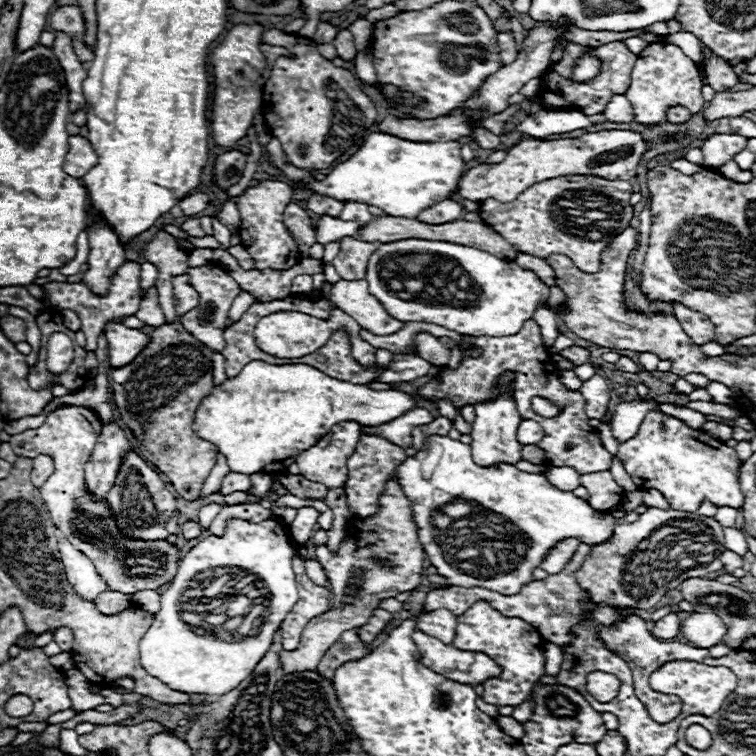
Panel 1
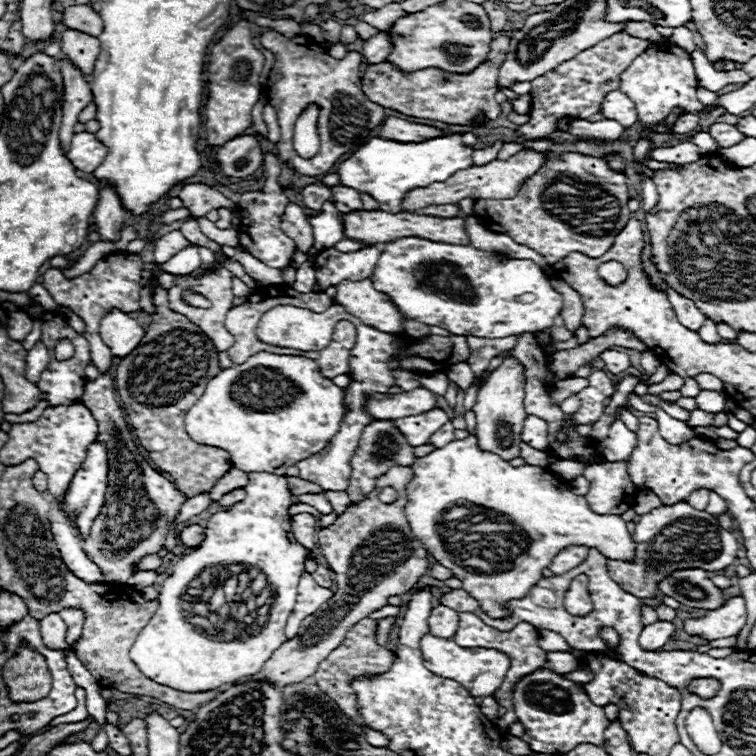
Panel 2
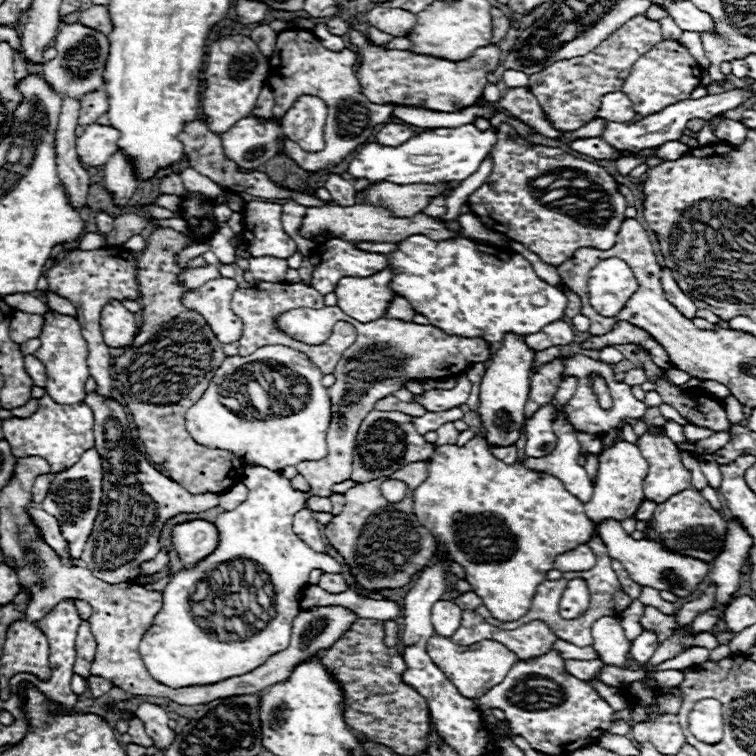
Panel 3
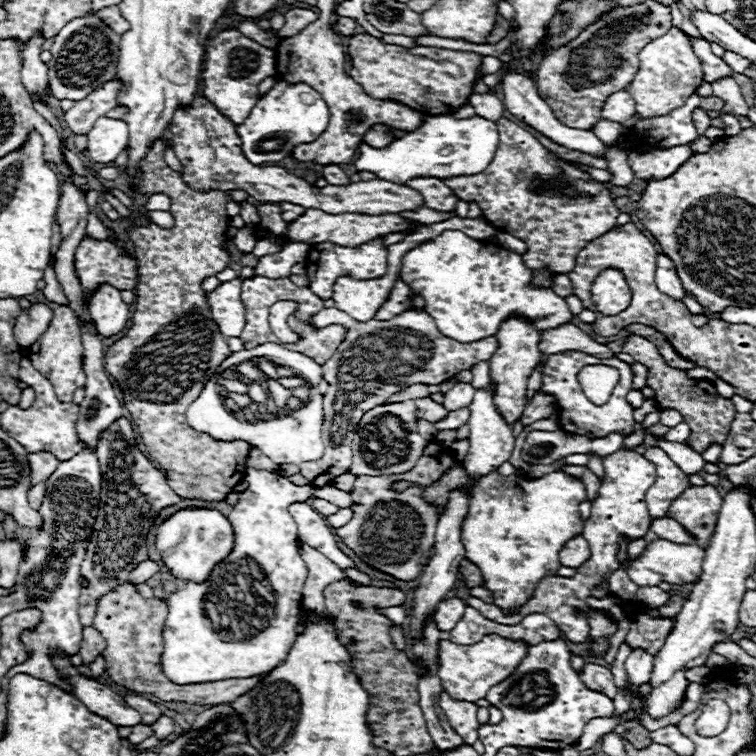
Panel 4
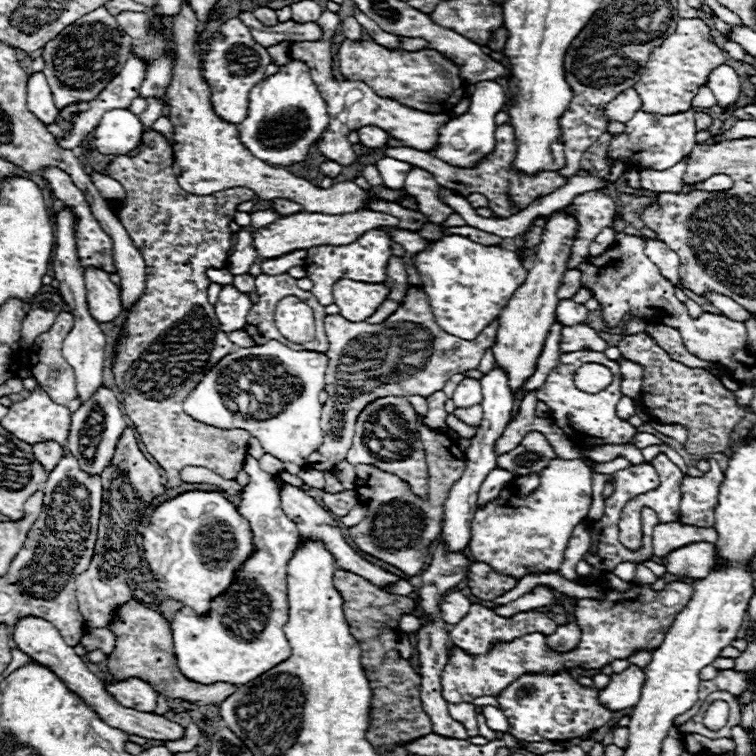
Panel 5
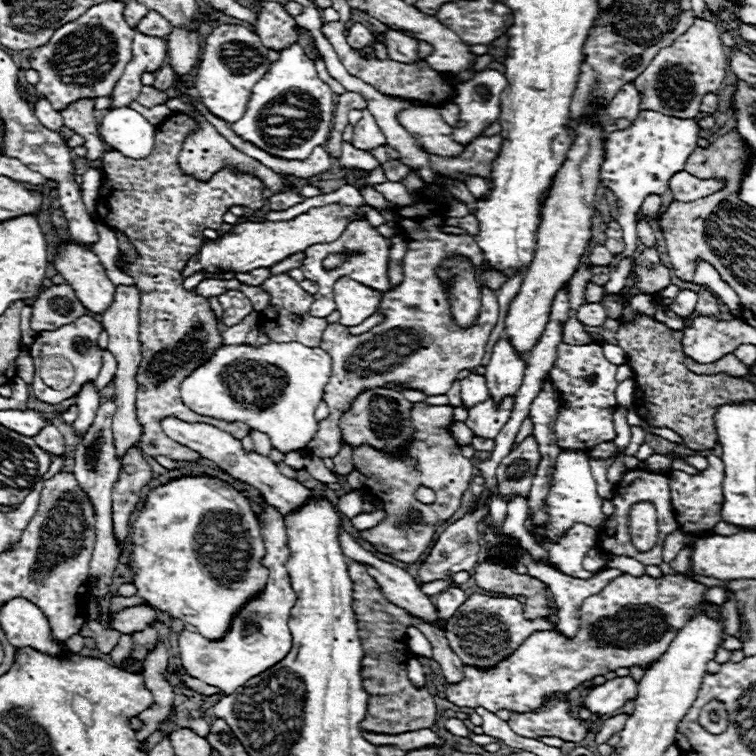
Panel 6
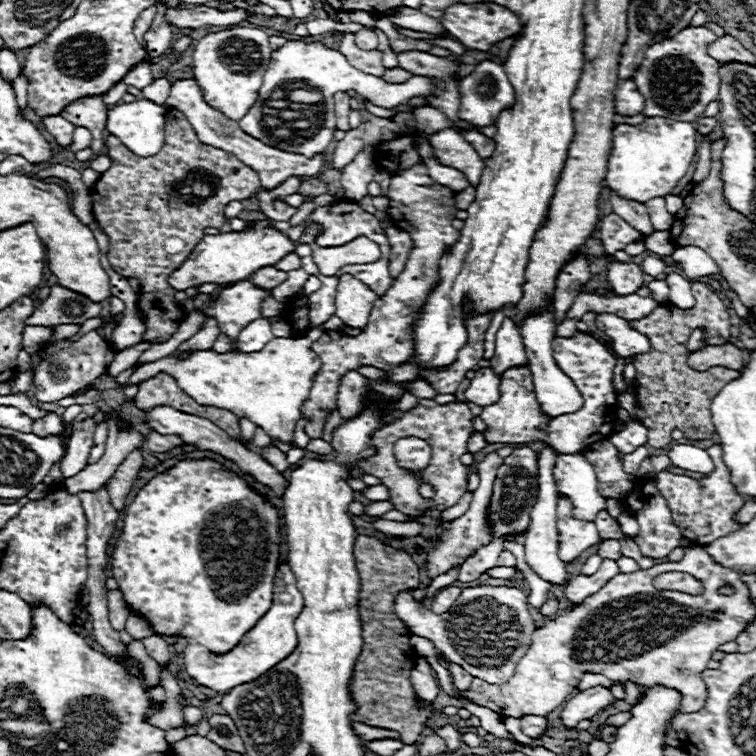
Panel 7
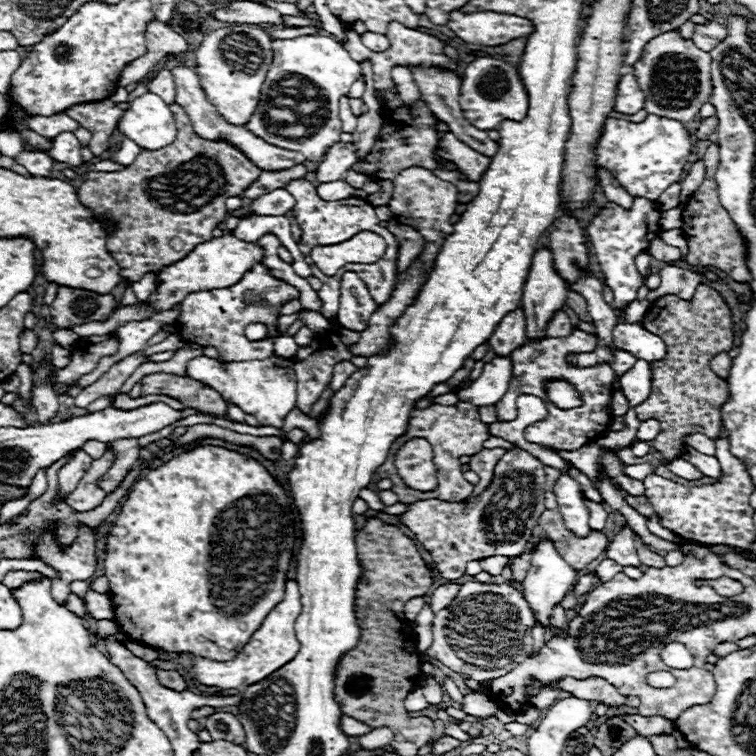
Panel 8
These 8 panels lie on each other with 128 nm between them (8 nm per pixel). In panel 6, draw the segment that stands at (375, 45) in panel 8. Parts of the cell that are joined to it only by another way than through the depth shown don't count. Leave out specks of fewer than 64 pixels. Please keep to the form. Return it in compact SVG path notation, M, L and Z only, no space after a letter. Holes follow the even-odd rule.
M352 24L350 30L348 30L348 42L350 42L350 46L354 46L354 48L372 46L374 40L376 40L374 34L372 34L366 26L362 26L362 24Z

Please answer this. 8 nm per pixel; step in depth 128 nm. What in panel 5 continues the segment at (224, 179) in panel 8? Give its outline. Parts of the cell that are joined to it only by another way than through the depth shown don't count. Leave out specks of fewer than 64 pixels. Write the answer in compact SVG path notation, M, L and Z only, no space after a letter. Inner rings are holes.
M148 130L144 134L140 152L136 156L114 156L114 160L106 168L106 174L118 180L126 192L124 200L110 200L112 212L124 224L130 240L140 250L146 262L146 290L138 306L128 314L128 324L126 324L128 336L122 340L120 346L116 346L112 366L114 366L116 386L122 390L126 416L134 422L138 434L142 436L140 440L146 452L152 454L152 458L164 468L168 478L166 486L180 484L182 480L178 474L186 466L204 466L224 478L236 478L238 470L244 466L250 434L242 428L222 430L216 426L206 426L186 416L182 410L182 402L186 394L214 366L214 362L232 352L230 340L226 332L220 328L214 306L206 298L206 288L210 286L206 268L226 266L230 252L230 236L232 236L228 234L230 232L228 224L232 222L236 208L242 202L248 202L256 196L252 190L242 190L238 186L234 190L220 190L218 194L210 196L188 194L178 186L176 176L172 172L172 160L174 160L172 152L174 152L172 144L160 132ZM250 274L234 276L234 280L232 280L232 286L234 286L238 292L246 294L246 296L250 298L250 302L256 302L256 300L258 300L258 294L254 294L254 278L252 278Z

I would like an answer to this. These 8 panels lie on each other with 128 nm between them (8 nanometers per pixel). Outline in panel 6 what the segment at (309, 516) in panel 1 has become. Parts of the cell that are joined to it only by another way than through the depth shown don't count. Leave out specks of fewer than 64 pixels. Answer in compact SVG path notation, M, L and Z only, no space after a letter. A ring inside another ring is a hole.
M164 418L162 428L166 430L166 436L174 438L176 442L182 442L184 446L190 446L190 450L198 450L198 454L216 462L216 466L226 470L230 476L258 488L262 492L262 496L266 498L266 502L272 504L280 514L288 514L288 512L300 508L310 496L310 490L306 486L280 474L278 466L268 456L262 456L258 452L246 452L242 448L242 442L236 440L234 436L226 434L224 430L216 430L214 426L200 424L200 422L182 422L178 418ZM344 530L340 532L340 544L342 544L342 550L344 550L344 554L346 554L348 558L358 560L358 562L362 562L362 564L366 566L368 574L380 584L384 596L386 596L392 604L396 604L398 608L410 612L414 618L420 618L420 620L424 620L424 622L436 622L436 610L434 610L430 598L428 598L426 594L420 594L420 586L414 582L414 578L412 578L406 570L402 570L402 568L394 566L394 564L388 564L388 562L384 562L384 560L378 560L372 552L364 550L364 548L362 548L348 532L344 532Z

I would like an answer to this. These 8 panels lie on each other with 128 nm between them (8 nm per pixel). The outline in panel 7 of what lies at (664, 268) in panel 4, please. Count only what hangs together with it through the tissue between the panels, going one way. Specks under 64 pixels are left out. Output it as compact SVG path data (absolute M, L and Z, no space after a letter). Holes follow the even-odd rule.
M610 190L610 204L612 204L612 210L620 218L624 218L630 226L640 230L644 236L650 236L654 232L644 204L640 204L640 202L626 202L618 194L614 194L614 190Z

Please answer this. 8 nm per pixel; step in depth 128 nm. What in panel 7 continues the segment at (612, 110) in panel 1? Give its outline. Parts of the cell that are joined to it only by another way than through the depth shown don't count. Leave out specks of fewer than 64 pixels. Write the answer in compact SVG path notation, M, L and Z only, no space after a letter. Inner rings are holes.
M632 78L620 80L614 96L616 96L616 114L636 116L636 114L640 114L644 110L644 98L638 92Z

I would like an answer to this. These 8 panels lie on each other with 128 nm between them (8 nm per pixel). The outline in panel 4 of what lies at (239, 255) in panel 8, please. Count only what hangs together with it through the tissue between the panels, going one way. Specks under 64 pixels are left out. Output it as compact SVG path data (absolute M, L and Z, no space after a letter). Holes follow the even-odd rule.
M308 208L302 216L298 216L294 222L288 222L288 230L286 230L286 242L304 242L304 244L320 244L320 242L334 242L340 246L358 246L364 244L376 236L386 236L390 232L402 232L408 230L410 224L400 218L398 214L326 214L322 210L314 210Z

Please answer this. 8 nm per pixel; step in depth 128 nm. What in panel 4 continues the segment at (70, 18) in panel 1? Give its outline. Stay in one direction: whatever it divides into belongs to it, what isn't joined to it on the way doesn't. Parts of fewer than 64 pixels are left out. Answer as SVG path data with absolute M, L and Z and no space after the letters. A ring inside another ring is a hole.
M110 6L110 8L104 8L104 10L98 10L96 12L114 32L118 34L124 34L128 30L128 20L124 20L124 16L120 14L120 8L118 6Z

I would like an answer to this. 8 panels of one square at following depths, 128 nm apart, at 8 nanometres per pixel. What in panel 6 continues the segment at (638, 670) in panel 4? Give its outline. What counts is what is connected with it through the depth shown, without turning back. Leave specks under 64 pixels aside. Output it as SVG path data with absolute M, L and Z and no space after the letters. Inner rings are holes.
M632 678L608 680L602 686L594 686L584 698L584 706L594 714L612 714L628 698L636 698L636 682Z

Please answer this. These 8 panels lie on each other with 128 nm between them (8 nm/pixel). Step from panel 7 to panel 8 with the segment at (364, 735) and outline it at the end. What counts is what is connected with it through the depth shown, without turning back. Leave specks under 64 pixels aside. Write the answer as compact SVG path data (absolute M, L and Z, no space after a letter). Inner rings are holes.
M346 714L340 718L340 726L342 726L344 734L348 734L348 736L362 736L362 734L366 734L366 732L372 730L370 726L366 726L366 724L362 724L362 722L346 716Z

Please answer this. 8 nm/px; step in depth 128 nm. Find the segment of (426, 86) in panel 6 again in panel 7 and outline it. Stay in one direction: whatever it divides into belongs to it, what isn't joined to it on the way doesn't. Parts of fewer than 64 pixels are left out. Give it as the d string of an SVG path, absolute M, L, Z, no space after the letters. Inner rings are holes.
M396 68L396 70L386 70L386 74L382 76L386 82L406 82L412 74L402 70L402 68Z

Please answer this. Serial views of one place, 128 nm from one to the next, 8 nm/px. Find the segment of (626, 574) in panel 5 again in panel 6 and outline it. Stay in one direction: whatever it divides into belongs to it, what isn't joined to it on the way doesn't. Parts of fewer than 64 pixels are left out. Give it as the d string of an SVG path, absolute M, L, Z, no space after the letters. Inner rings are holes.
M518 548L518 562L522 562L526 568L528 568L528 574L534 576L534 578L540 578L542 582L546 582L546 586L550 588L550 596L552 600L556 602L558 606L558 630L566 636L574 636L576 630L578 630L578 622L580 622L580 606L584 602L584 598L592 596L592 594L598 594L602 592L602 588L606 586L606 582L614 580L616 576L620 576L622 572L616 570L616 568L602 568L596 576L588 578L588 580L582 580L582 578L570 578L566 574L562 574L560 570L554 570L554 566L546 566L544 562L534 562L532 556L528 554L528 550L524 548Z

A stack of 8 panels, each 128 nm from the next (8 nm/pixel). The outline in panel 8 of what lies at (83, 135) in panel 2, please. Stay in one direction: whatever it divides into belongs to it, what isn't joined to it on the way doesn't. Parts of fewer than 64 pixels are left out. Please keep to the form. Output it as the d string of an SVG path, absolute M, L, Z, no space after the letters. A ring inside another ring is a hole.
M152 92L128 104L118 130L146 150L164 148L176 138L176 122L170 106Z

